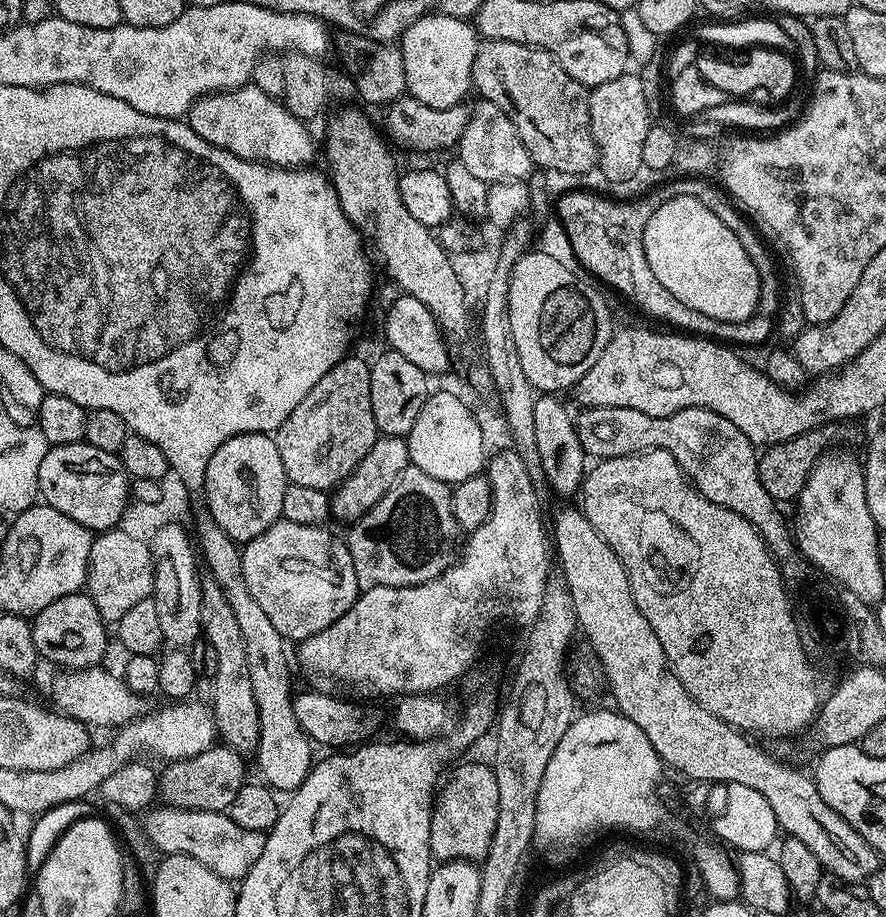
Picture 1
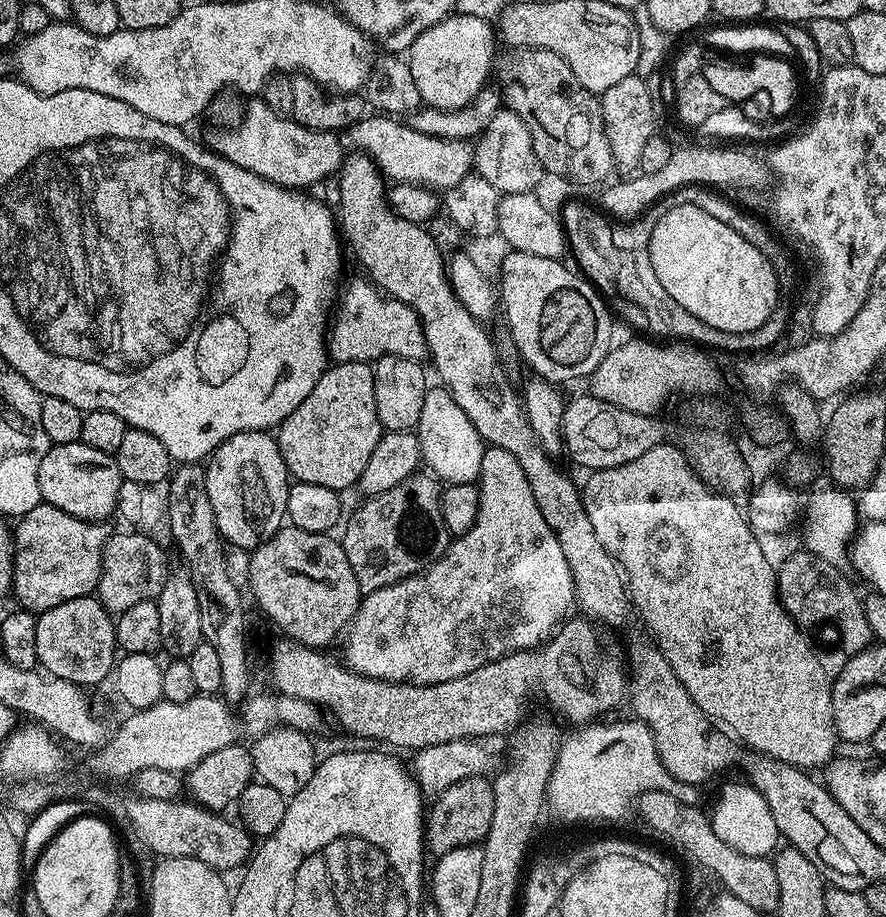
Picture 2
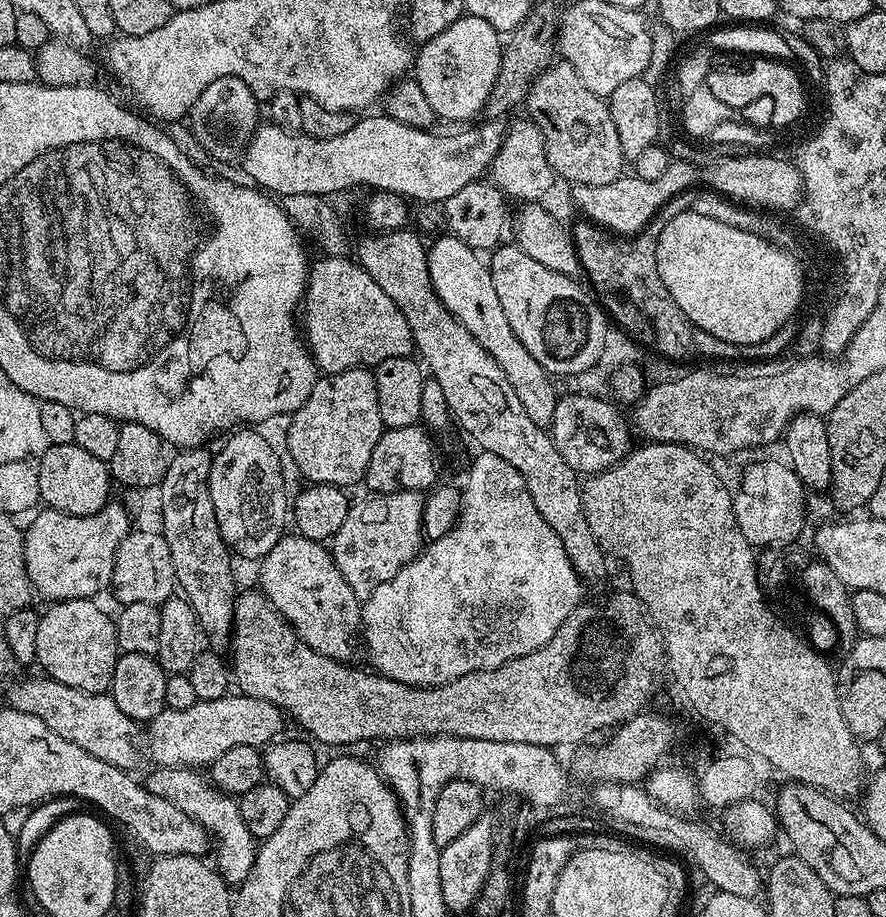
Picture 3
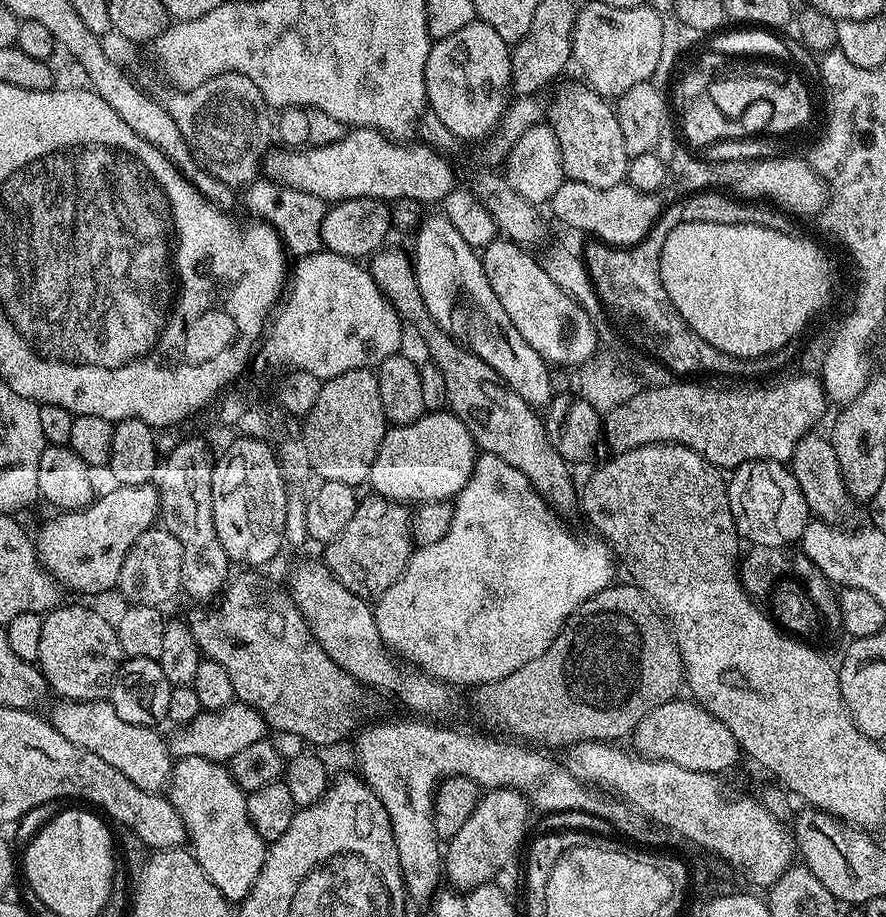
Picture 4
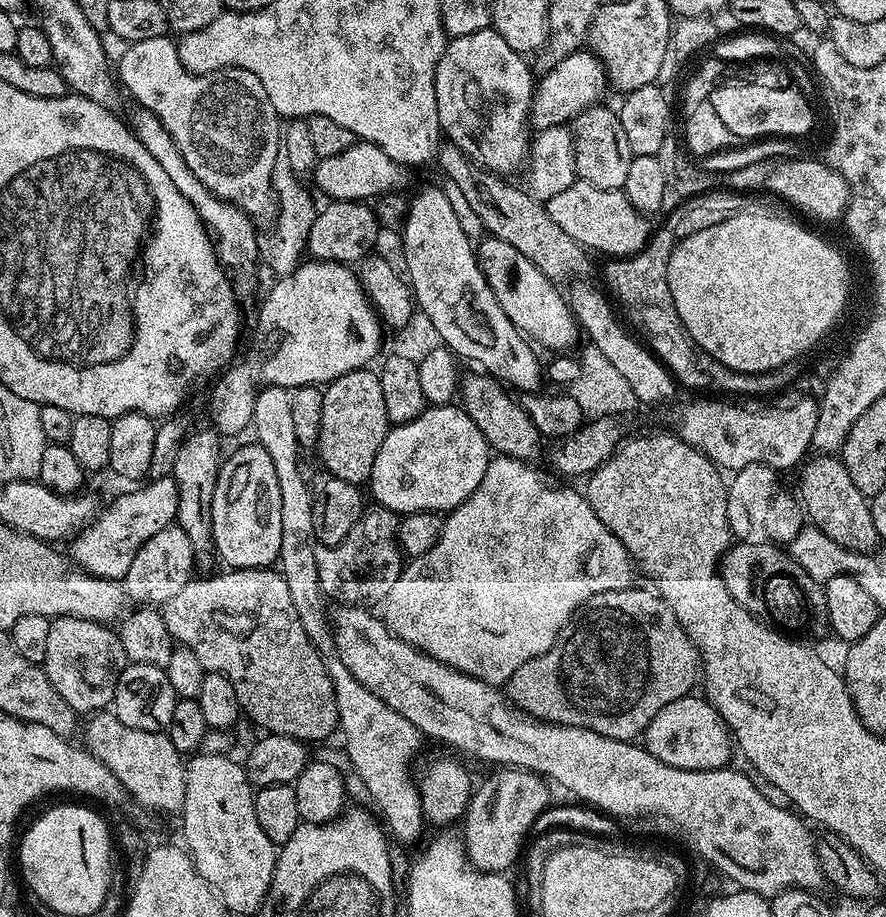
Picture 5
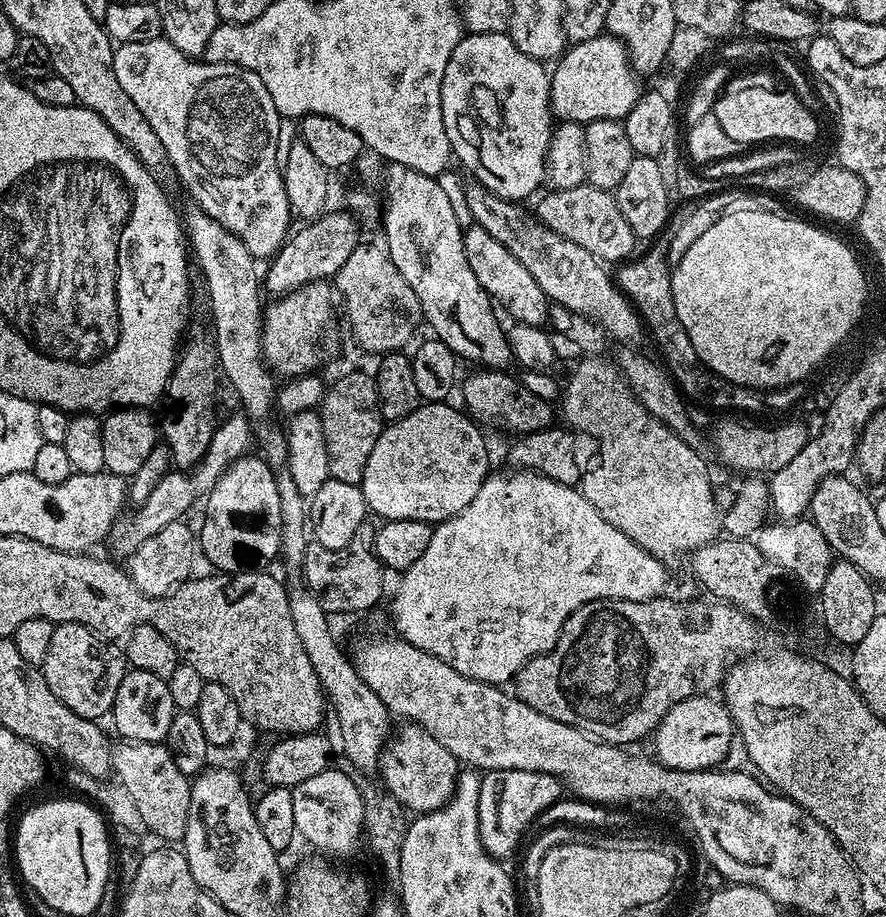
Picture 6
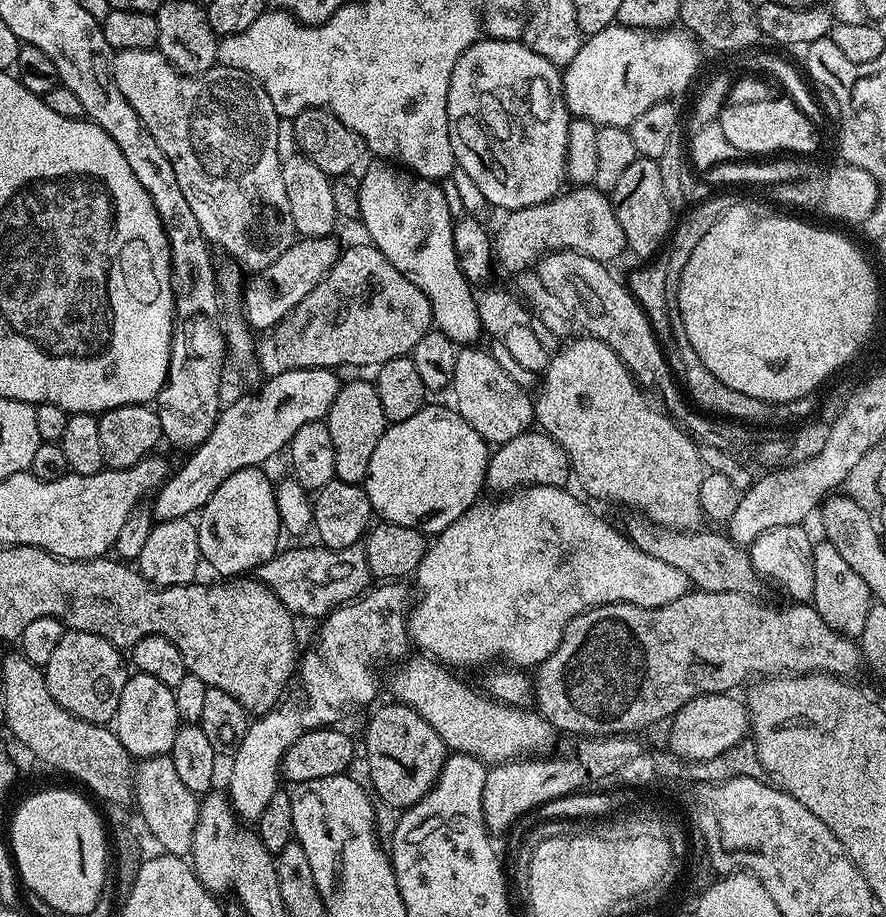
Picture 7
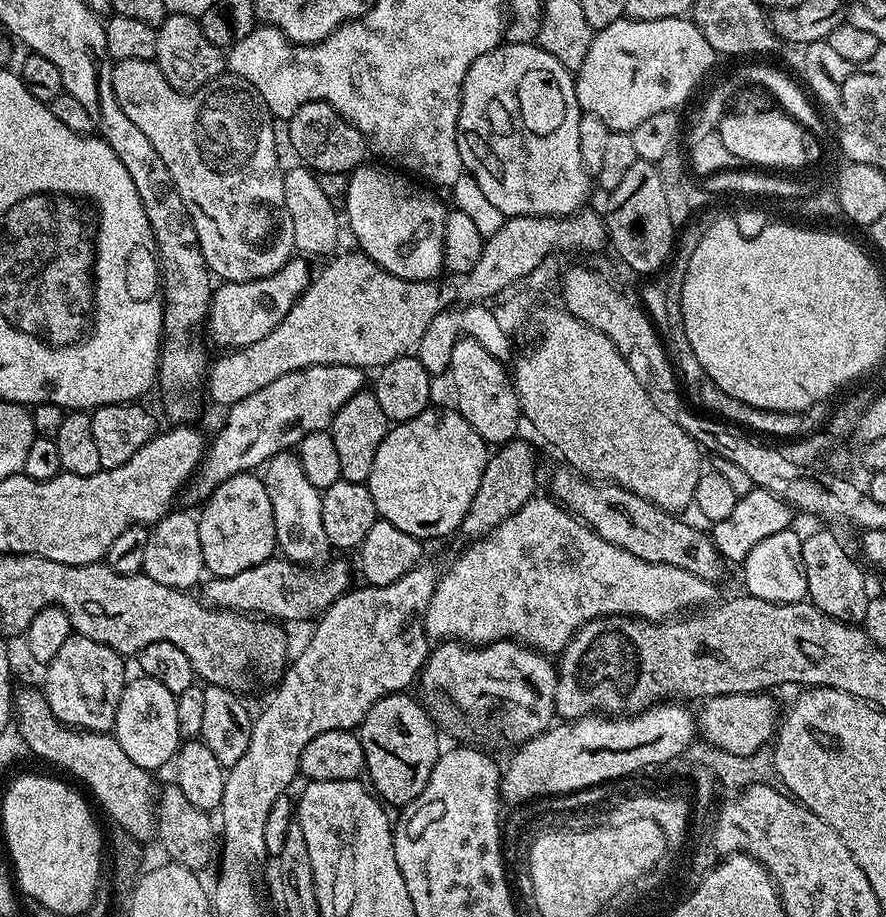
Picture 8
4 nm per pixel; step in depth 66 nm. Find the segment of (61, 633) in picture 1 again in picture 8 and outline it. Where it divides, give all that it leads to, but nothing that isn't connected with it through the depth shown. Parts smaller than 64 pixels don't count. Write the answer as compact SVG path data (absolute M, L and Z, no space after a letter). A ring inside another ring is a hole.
M73 634L43 669L42 691L50 710L70 728L111 733L116 726L118 702L124 693L125 657L102 642Z

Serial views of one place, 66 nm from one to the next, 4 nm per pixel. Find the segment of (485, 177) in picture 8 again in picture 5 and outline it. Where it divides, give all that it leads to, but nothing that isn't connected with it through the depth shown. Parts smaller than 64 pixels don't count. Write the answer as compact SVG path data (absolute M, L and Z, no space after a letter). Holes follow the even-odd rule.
M489 26L474 34L451 37L445 43L444 53L434 74L434 98L438 102L441 133L484 171L495 172L497 176L505 178L525 167L530 147L528 111L532 105L534 76L532 80L533 69L530 64L528 69L524 60L527 59L521 53L510 50L495 28Z

